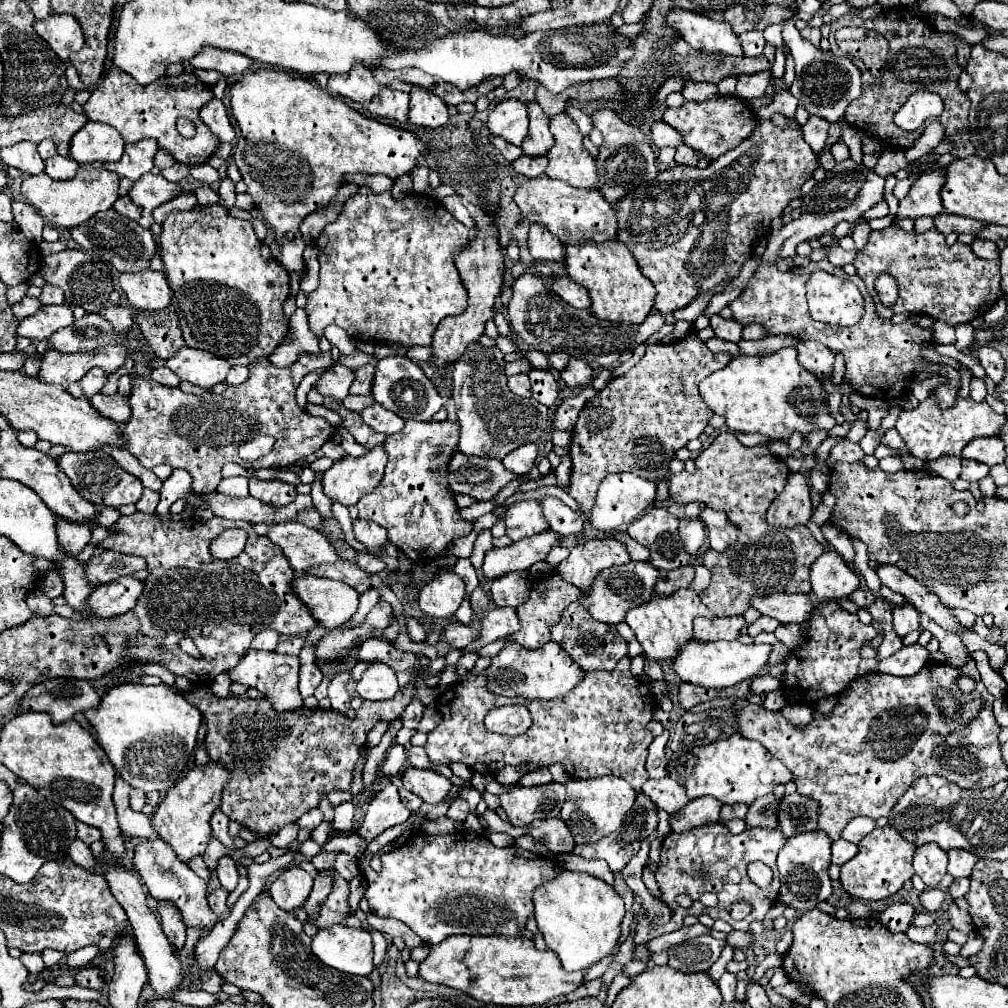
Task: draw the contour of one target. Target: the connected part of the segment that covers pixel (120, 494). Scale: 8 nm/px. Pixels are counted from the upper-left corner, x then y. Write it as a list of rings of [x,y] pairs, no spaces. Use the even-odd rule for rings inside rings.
[[[65,452],[59,458],[59,468],[69,476],[71,484],[75,490],[91,504],[95,506],[111,506],[119,508],[123,504],[135,504],[143,492],[143,484],[139,478],[131,476],[125,472],[107,452],[87,452],[87,454],[75,454],[75,452]]]

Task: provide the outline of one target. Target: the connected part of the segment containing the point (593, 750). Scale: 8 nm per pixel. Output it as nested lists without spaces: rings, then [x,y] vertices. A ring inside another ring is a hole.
[[[625,656],[611,672],[585,672],[573,692],[555,700],[503,698],[487,690],[485,674],[473,676],[469,672],[463,682],[451,686],[439,698],[437,710],[441,712],[441,722],[429,732],[425,752],[435,766],[463,762],[479,774],[495,774],[495,770],[509,764],[529,764],[529,768],[535,770],[559,762],[573,778],[587,780],[613,774],[627,780],[635,790],[641,790],[641,784],[649,778],[645,760],[653,734],[645,726],[653,718],[655,698],[649,688],[631,674],[629,662],[631,658]],[[507,704],[529,708],[533,724],[523,736],[511,738],[487,732],[485,728],[485,714],[495,706]]]

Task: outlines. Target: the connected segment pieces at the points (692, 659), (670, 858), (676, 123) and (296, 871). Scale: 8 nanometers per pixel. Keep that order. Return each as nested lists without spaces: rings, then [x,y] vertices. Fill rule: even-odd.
[[[697,640],[687,642],[679,656],[673,660],[673,670],[679,674],[683,682],[699,684],[705,688],[725,688],[725,686],[735,686],[741,680],[751,680],[769,660],[771,646],[769,644],[741,644],[739,640],[735,642],[707,642],[701,644]]]
[[[715,822],[715,824],[703,824],[697,828],[691,828],[687,832],[671,832],[669,836],[665,836],[663,840],[663,848],[661,848],[661,856],[657,862],[657,872],[655,872],[655,880],[659,884],[661,896],[659,900],[673,910],[671,922],[665,926],[651,926],[647,920],[647,914],[641,914],[635,926],[635,944],[645,944],[653,938],[657,938],[659,934],[665,932],[673,932],[679,930],[683,926],[683,918],[693,914],[693,916],[701,916],[701,914],[709,914],[711,918],[719,918],[725,920],[727,924],[733,926],[733,930],[749,930],[749,924],[755,920],[763,920],[769,912],[769,908],[775,904],[777,894],[779,894],[779,872],[777,872],[777,852],[783,848],[785,844],[785,836],[781,832],[777,832],[777,828],[749,828],[743,834],[731,834],[723,822]],[[761,860],[763,864],[767,864],[773,870],[773,882],[769,888],[761,890],[759,886],[755,886],[749,878],[747,878],[747,864]],[[703,892],[713,892],[719,898],[719,904],[715,908],[703,906],[699,902],[699,896]],[[679,894],[687,894],[693,898],[693,906],[691,908],[681,908],[677,904],[677,896]],[[737,900],[747,900],[753,906],[753,916],[747,916],[741,922],[735,922],[729,914],[731,904]]]
[[[719,96],[705,102],[685,102],[681,108],[667,108],[663,114],[663,122],[673,126],[683,136],[683,142],[687,146],[699,150],[703,156],[711,160],[735,148],[741,140],[751,136],[755,128],[755,118],[751,108],[747,106],[745,100],[735,96]]]
[[[291,866],[283,870],[283,874],[277,876],[277,880],[271,884],[269,892],[275,900],[275,904],[281,910],[295,910],[303,906],[309,892],[313,888],[313,878],[299,866]]]

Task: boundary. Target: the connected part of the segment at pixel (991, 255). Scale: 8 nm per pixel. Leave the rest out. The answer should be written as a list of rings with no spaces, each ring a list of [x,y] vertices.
[[[975,240],[971,248],[973,248],[973,252],[975,252],[979,258],[985,258],[985,260],[995,260],[995,258],[999,258],[999,248],[997,248],[995,242]]]

